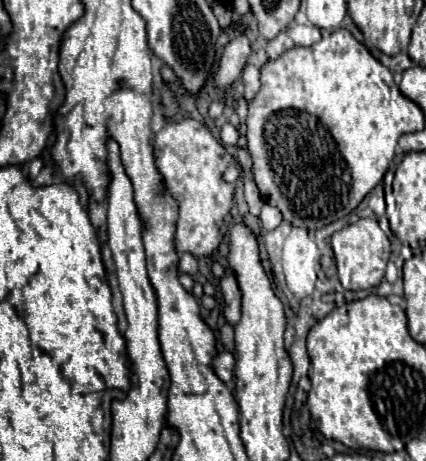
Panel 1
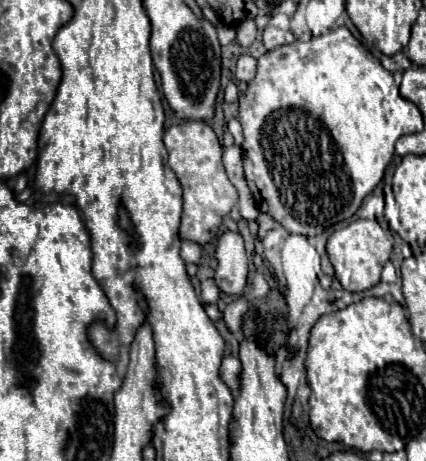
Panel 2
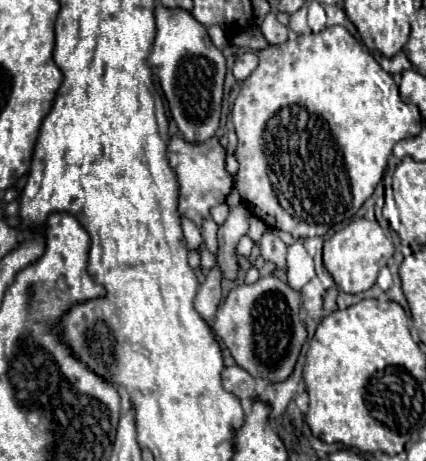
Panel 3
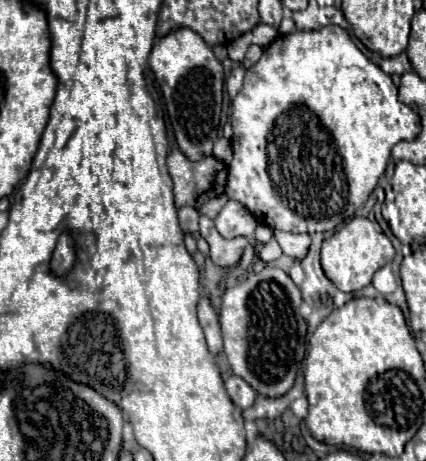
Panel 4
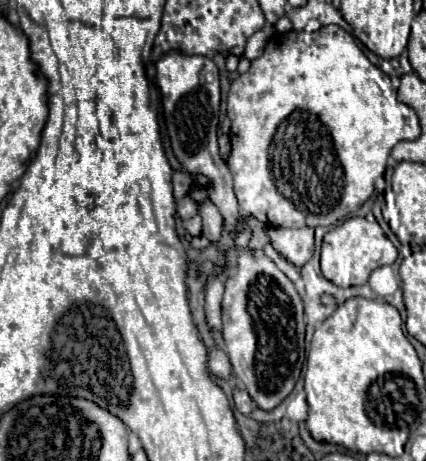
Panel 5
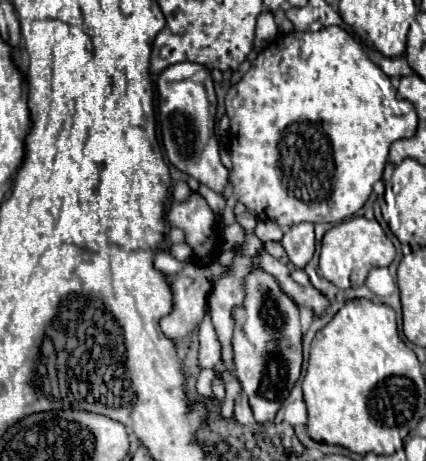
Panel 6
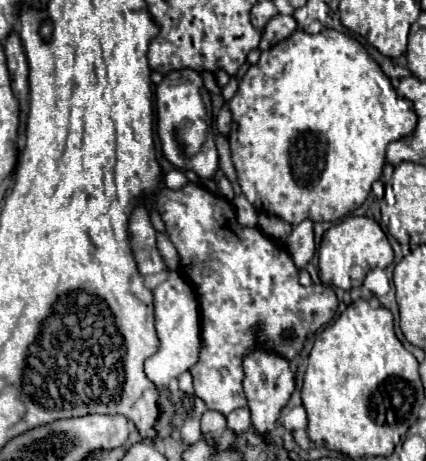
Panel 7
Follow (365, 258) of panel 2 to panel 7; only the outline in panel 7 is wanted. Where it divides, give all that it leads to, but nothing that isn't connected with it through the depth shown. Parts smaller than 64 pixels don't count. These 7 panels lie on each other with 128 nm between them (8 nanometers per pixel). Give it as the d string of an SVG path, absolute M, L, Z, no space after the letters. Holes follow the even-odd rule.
M348 216L342 222L334 224L324 232L318 248L318 266L322 284L350 290L352 286L360 286L364 276L374 268L386 268L392 264L394 252L390 242L376 220L366 216Z

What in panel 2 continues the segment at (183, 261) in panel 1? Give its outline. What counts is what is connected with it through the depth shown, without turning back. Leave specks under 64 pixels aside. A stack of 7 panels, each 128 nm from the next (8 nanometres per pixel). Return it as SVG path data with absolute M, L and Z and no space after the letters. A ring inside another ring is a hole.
M182 240L182 258L186 264L190 262L198 262L202 256L202 246L196 244L196 242L190 242L190 240Z

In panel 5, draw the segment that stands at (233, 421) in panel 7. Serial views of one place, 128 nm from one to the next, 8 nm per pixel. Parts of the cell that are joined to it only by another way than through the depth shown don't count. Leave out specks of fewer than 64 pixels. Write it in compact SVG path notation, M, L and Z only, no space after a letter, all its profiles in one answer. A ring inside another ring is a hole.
M236 388L236 392L234 392L234 402L236 402L238 412L242 412L244 416L248 416L248 414L254 410L254 402L252 402L252 398L248 396L246 390Z

